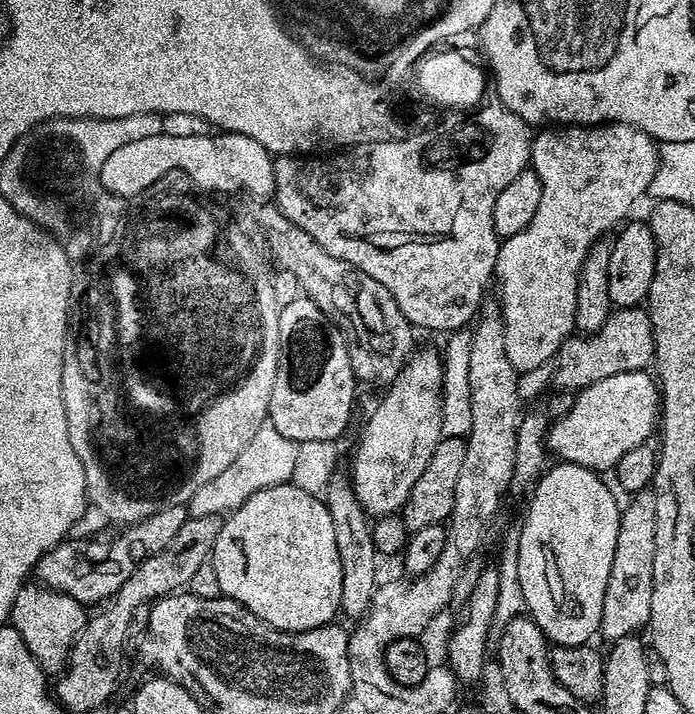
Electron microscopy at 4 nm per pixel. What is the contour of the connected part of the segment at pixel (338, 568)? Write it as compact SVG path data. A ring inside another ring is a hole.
M287 483L258 490L242 506L227 513L212 547L210 561L218 576L221 595L238 602L279 632L305 632L337 619L342 598L342 563L334 542L334 527L325 501Z

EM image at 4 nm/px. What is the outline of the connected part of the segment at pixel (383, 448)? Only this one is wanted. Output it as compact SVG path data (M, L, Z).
M417 347L402 370L387 385L380 405L372 412L368 425L360 432L356 453L352 456L351 486L358 502L372 518L399 513L414 482L426 470L430 454L438 446L446 425L442 418L442 378L444 361L432 348Z

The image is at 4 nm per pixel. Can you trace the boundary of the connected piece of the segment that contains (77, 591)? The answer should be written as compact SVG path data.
M105 530L86 540L61 540L50 551L42 554L34 569L35 579L46 588L70 594L70 598L85 606L111 600L122 582L130 578L138 563L137 557L132 557L131 542L120 533L123 531L116 531L118 532L112 533L111 530Z

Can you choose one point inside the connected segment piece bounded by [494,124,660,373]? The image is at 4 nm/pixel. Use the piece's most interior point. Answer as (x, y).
(591, 176)

